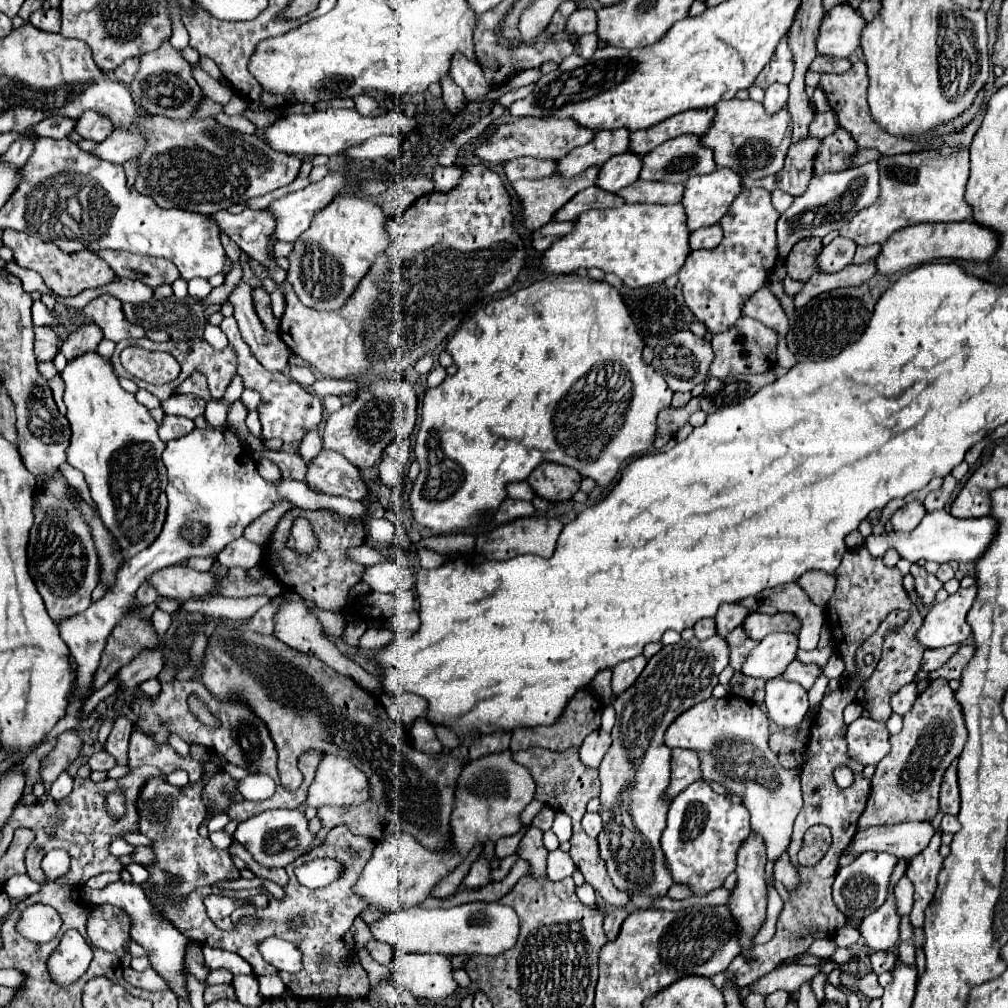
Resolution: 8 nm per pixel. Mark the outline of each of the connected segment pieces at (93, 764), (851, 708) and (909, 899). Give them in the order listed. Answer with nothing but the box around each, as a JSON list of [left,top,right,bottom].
[[89,751,117,771],[843,701,863,725],[895,877,913,915]]

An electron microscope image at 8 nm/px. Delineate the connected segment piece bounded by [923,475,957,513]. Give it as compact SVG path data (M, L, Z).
M947 475L945 481L943 481L943 487L937 489L937 491L933 491L933 493L929 493L927 499L923 501L925 511L931 513L931 511L935 511L935 509L945 509L945 505L947 505L949 499L951 499L951 493L953 493L955 485L957 485L955 479L953 479L951 475Z

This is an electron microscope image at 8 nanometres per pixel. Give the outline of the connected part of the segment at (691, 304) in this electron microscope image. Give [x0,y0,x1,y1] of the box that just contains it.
[679,189,779,333]

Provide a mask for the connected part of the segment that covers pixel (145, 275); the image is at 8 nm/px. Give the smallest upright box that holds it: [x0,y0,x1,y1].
[99,251,179,287]

